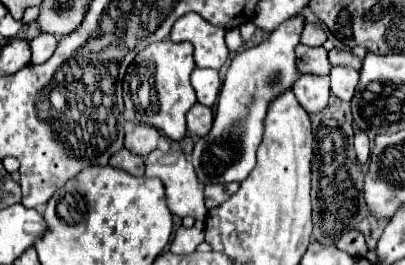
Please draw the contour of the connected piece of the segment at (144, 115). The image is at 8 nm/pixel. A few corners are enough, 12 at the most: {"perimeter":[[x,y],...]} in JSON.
{"perimeter":[[161,40],[123,78],[125,118],[171,140],[197,102],[189,42]]}

